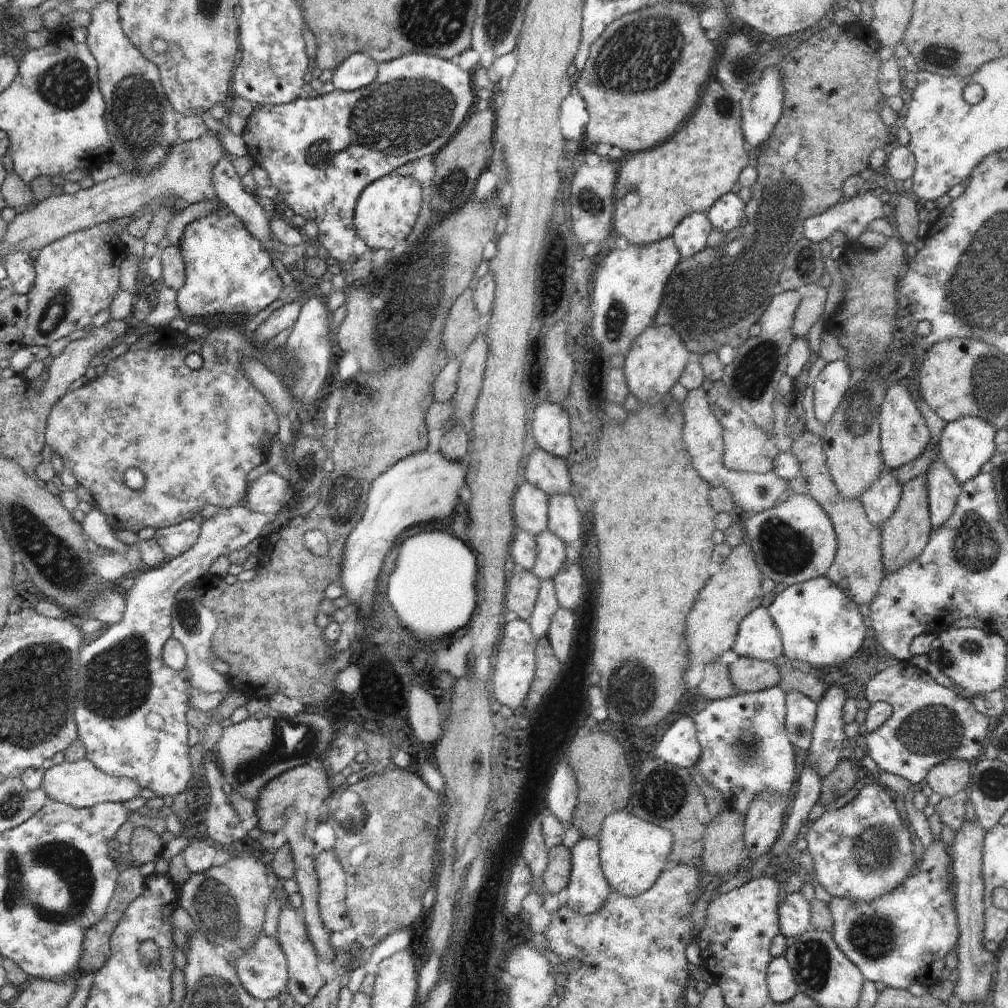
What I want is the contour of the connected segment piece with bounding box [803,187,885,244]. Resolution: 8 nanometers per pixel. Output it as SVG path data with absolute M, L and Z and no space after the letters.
M867 187L850 201L835 205L821 215L807 218L803 224L803 236L820 244L830 238L835 230L840 230L846 234L848 243L858 240L872 220L885 218L883 205L876 190Z

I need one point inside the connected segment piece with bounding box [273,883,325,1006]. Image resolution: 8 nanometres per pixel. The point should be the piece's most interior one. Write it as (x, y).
(305, 981)

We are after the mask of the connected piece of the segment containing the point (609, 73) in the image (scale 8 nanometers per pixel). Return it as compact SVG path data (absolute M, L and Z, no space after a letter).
M661 2L617 18L592 44L590 58L581 70L582 74L577 74L573 79L574 87L586 102L589 121L584 134L592 144L604 143L618 146L624 152L642 152L668 140L676 132L680 122L684 122L696 106L694 100L700 98L702 86L708 78L706 74L712 70L712 60L718 55L716 42L713 38L708 40L712 34L702 30L698 24L698 13L688 3Z

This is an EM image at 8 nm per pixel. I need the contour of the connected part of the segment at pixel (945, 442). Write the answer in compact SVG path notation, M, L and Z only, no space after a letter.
M975 416L962 417L954 422L945 423L939 436L939 454L948 468L954 473L959 483L968 482L980 475L980 468L986 464L996 452L994 436L997 430L986 419Z

